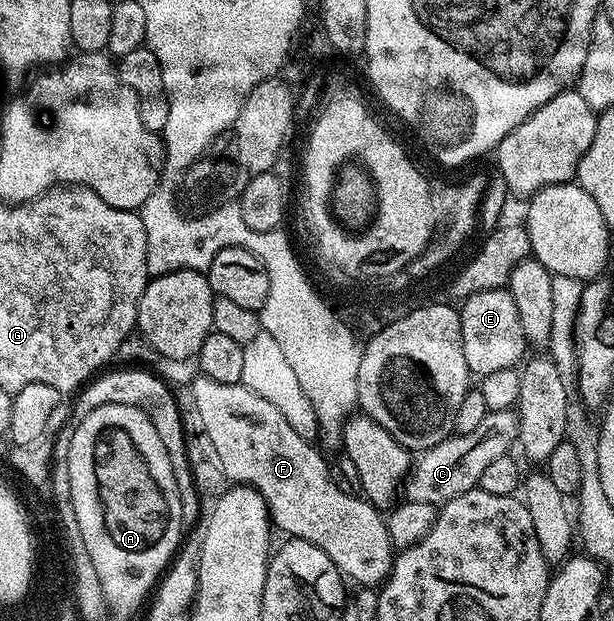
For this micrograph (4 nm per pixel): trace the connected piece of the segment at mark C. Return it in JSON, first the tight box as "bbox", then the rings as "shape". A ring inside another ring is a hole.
{"bbox":[404,410,518,506],"shape":[[[514,410],[489,412],[470,433],[463,436],[451,434],[436,446],[425,449],[422,456],[413,461],[404,481],[405,499],[412,502],[428,502],[441,506],[452,498],[460,498],[468,490],[478,487],[480,474],[495,458],[504,458],[510,447],[518,444],[518,414]]]}

